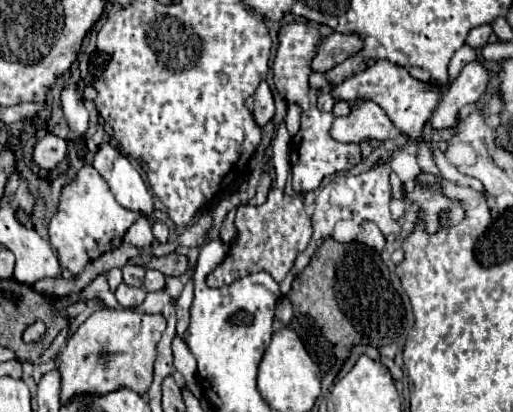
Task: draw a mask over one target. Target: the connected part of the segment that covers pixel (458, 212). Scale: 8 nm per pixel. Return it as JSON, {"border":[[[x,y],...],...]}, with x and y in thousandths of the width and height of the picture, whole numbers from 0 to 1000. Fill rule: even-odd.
{"border":[[[817,420],[805,464],[786,468],[786,478],[813,498],[832,566],[856,566],[860,551],[883,551],[906,532],[903,498],[891,483],[871,478],[852,430],[840,420]],[[864,517],[871,517],[871,527],[860,527]]]}

